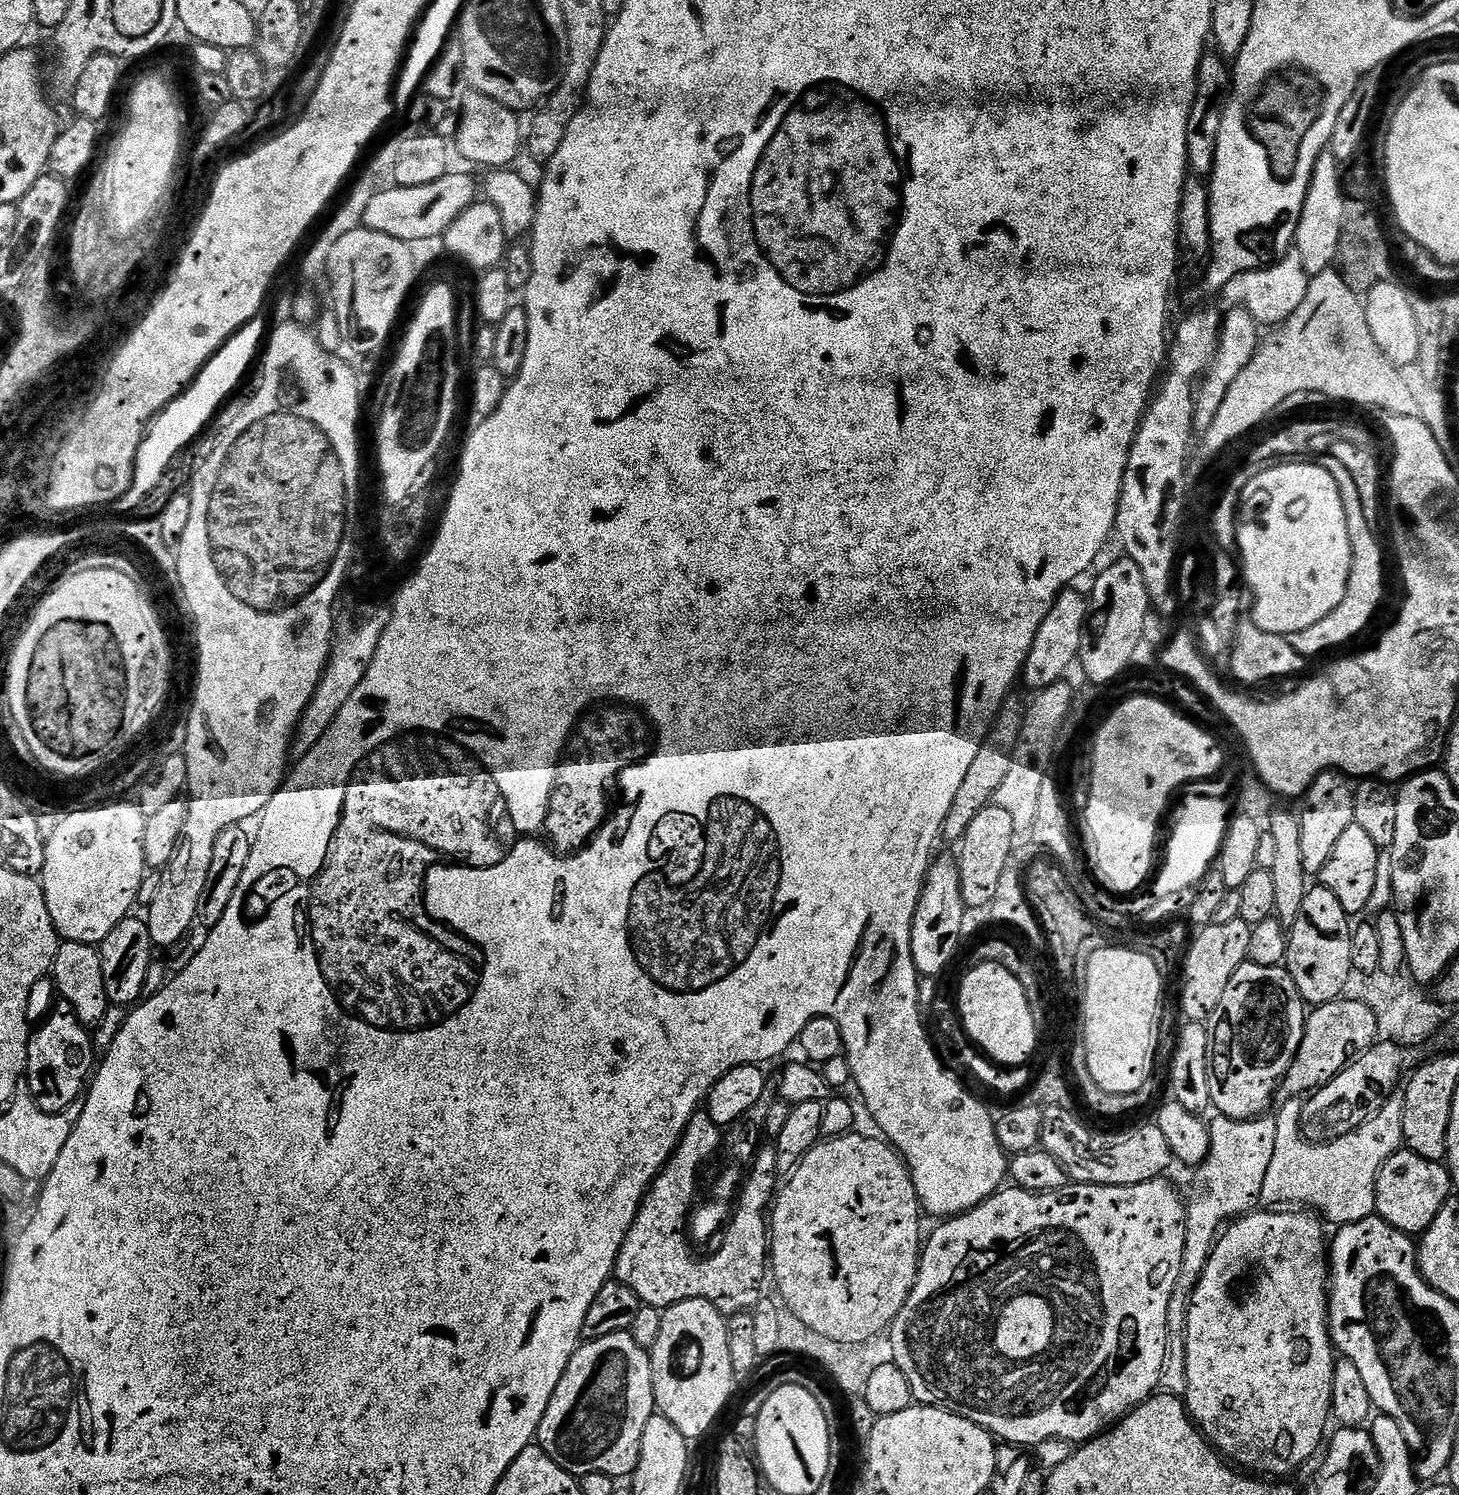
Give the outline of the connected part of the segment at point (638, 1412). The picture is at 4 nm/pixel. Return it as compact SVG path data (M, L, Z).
M631 1331L615 1332L581 1343L566 1366L566 1374L562 1374L562 1382L558 1382L558 1390L554 1390L554 1398L550 1398L550 1406L546 1406L538 1433L539 1447L571 1476L579 1478L586 1474L606 1474L628 1478L636 1471L642 1430L646 1430L646 1422L650 1422L656 1412L656 1399L649 1349L645 1345L643 1348L632 1335Z

